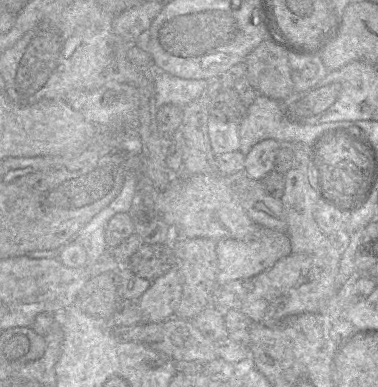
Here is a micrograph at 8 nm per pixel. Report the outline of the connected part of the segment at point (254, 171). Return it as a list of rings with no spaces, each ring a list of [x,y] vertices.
[[[273,139],[255,144],[245,155],[244,172],[252,179],[261,180],[274,169],[275,158],[281,145]]]

